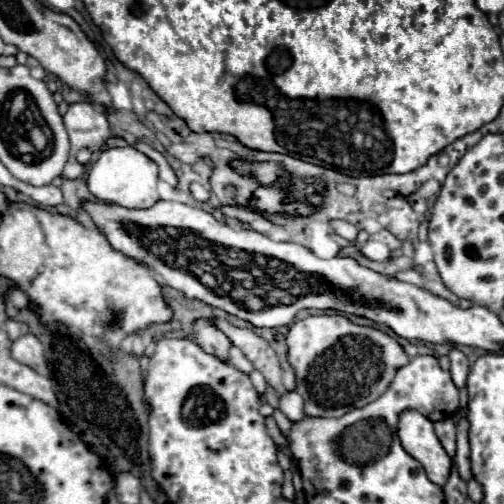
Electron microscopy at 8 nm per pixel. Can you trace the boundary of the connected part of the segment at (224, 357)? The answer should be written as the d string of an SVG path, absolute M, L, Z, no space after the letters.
M196 320L192 324L192 332L196 336L196 344L204 352L216 356L222 362L228 362L230 340L220 330L216 330L216 326L212 322L208 322L208 320Z

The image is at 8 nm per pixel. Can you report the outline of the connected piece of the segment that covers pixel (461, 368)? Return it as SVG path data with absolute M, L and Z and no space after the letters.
M452 350L450 352L450 374L452 374L452 382L456 384L456 388L464 388L466 386L466 378L468 378L468 370L470 370L470 364L468 364L468 358L458 352L458 350Z

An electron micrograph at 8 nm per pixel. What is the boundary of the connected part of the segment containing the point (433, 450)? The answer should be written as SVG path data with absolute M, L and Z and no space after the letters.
M404 410L398 418L398 438L402 448L422 464L426 476L436 486L444 486L450 472L450 460L434 434L432 422L416 410Z

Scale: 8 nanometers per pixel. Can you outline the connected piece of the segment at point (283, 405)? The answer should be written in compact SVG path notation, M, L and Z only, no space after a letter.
M288 392L280 398L280 410L284 412L284 416L290 422L300 422L306 414L304 414L304 400L300 400L300 396L296 392Z

